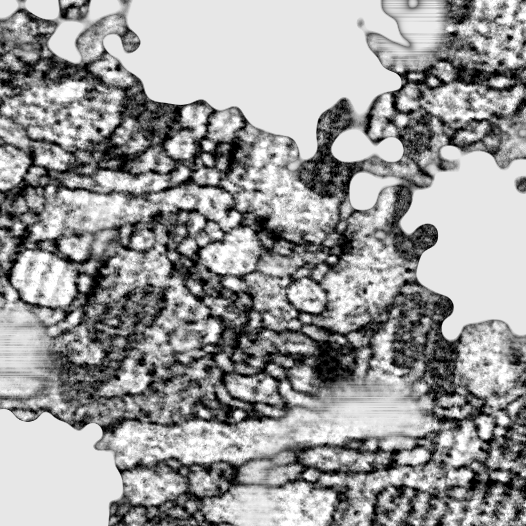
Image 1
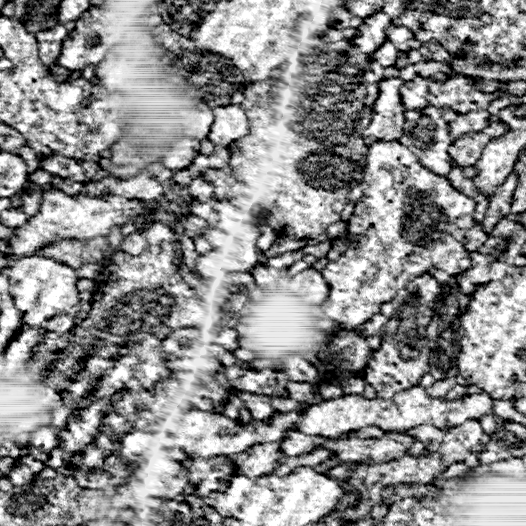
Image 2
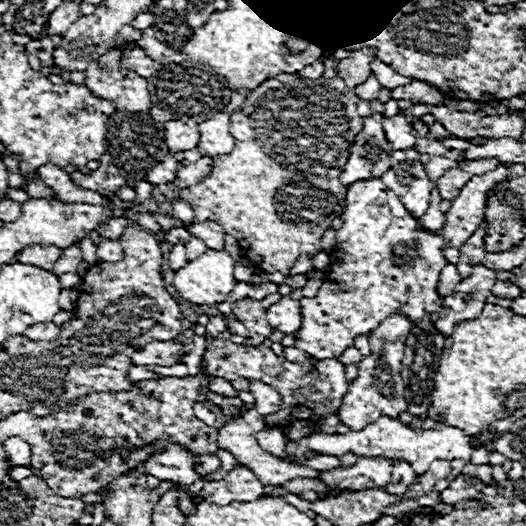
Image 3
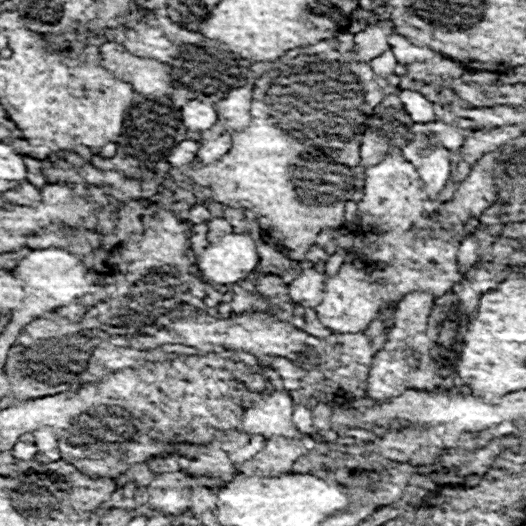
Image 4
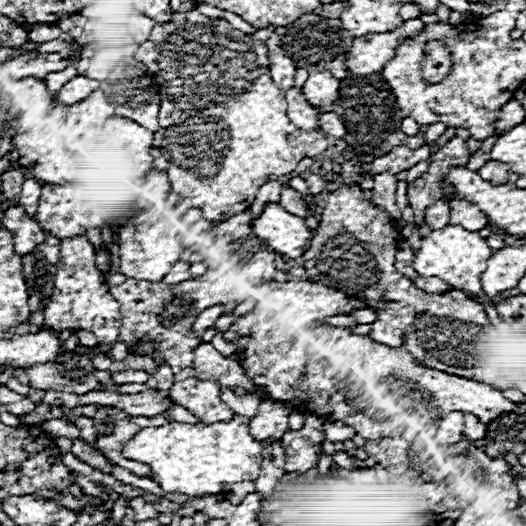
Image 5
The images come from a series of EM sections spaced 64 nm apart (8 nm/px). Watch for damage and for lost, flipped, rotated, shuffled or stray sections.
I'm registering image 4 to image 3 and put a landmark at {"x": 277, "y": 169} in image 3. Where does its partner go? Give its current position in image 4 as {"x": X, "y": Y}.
{"x": 295, "y": 145}

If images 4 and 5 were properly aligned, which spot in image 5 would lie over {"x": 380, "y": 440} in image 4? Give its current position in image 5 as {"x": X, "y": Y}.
{"x": 104, "y": 384}

